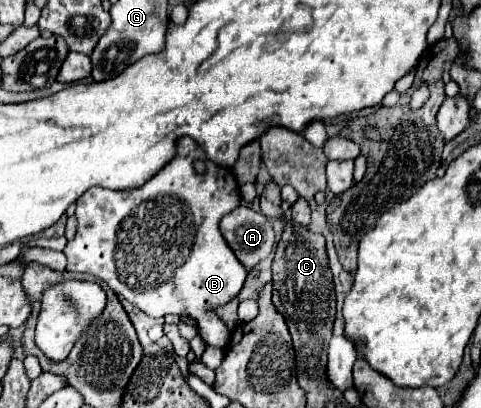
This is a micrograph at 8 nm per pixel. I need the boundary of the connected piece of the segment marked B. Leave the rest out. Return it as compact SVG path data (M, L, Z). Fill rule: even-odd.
M181 136L175 142L175 148L177 152L173 160L167 162L163 170L159 170L143 186L131 190L91 188L77 200L77 234L63 250L67 256L67 270L91 274L107 282L107 286L117 296L123 296L147 316L163 318L165 314L187 314L197 320L199 336L209 346L225 348L231 334L217 318L215 308L225 306L239 294L247 272L223 240L219 232L219 220L241 204L239 184L233 170L211 162L193 138ZM195 160L205 162L203 174L193 168Z

